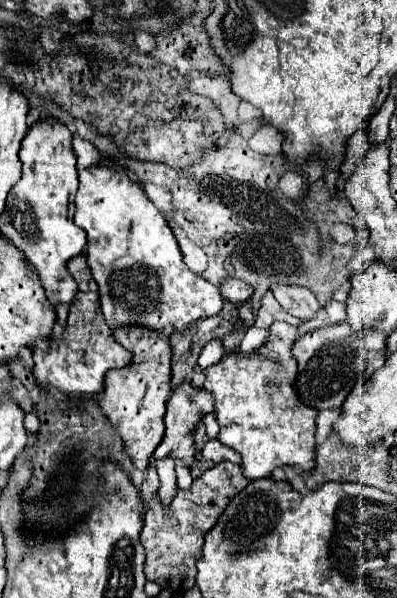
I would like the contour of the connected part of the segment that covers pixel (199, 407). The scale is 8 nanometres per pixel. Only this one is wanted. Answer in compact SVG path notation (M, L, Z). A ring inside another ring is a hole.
M184 383L182 387L178 387L170 395L170 399L166 403L166 415L164 415L166 431L164 431L162 443L154 451L154 459L156 461L158 459L166 459L166 457L180 459L186 467L192 467L192 463L194 463L196 457L194 457L194 441L190 437L190 431L192 431L192 427L196 425L198 419L202 419L206 413L212 413L212 411L214 411L214 399L212 399L212 395L208 391L198 389L192 383Z

